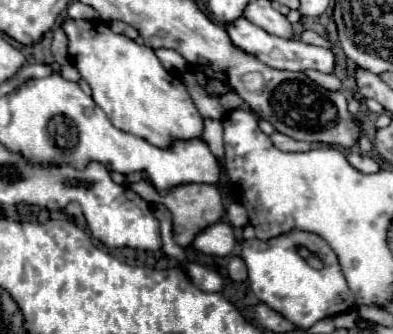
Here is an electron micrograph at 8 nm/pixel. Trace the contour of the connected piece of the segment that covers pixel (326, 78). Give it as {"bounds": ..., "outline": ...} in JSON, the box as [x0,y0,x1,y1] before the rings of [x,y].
{"bounds":[305,71,341,91],"outline":[[[305,71],[309,79],[313,79],[317,85],[321,85],[323,89],[329,89],[329,91],[339,91],[341,89],[341,81],[333,75],[333,73],[321,73],[321,71]]]}

